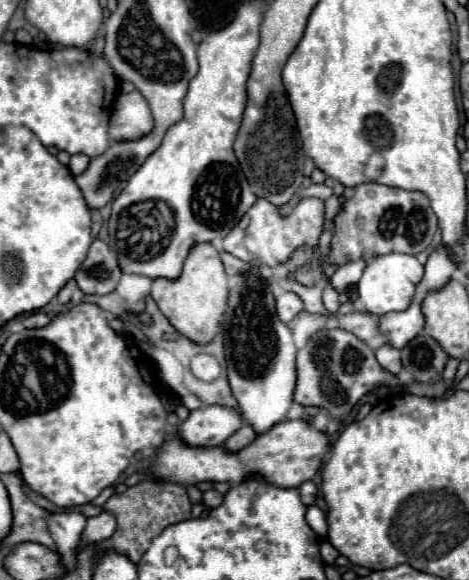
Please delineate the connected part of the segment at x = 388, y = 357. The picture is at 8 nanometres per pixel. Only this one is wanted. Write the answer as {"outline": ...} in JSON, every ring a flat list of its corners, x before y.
{"outline":[[380,346,380,348,376,350,376,360,378,360,378,364,380,364,386,372,390,372,390,374,394,374,394,376,398,376,400,370,402,370,400,350,396,350,396,348,392,348,392,346]]}

